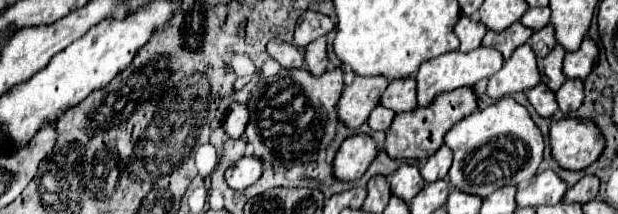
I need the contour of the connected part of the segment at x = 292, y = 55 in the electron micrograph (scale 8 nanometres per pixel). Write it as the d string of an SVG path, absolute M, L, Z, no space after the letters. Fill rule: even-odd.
M272 38L268 42L266 50L284 68L302 68L304 66L304 52L298 46L290 44L290 42L284 42L280 38Z

